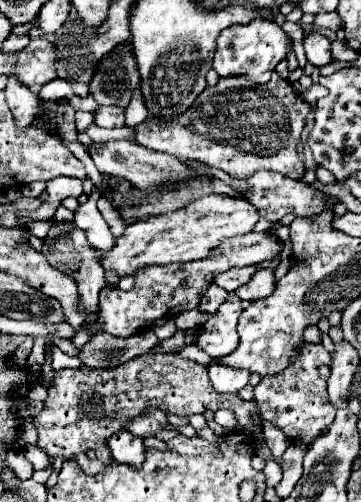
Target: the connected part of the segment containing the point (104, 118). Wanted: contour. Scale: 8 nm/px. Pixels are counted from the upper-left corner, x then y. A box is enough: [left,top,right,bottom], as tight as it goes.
[95,106,125,128]

